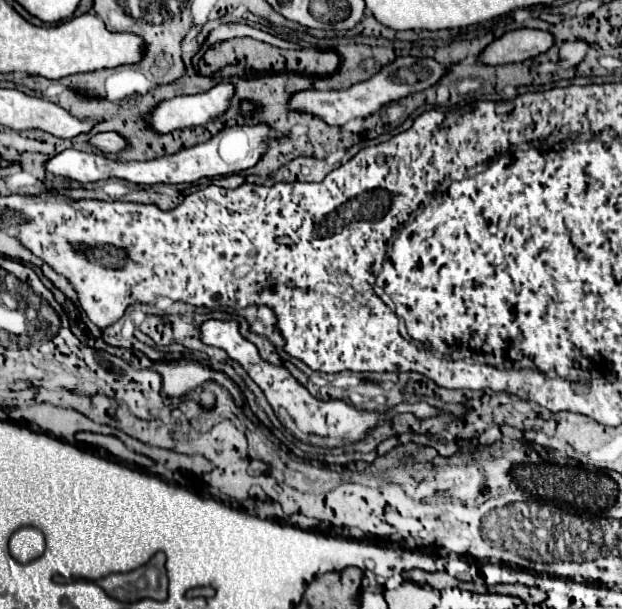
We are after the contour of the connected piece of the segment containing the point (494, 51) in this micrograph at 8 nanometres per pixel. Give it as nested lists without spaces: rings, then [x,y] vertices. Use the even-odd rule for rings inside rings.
[[[517,29],[509,31],[501,39],[493,41],[479,57],[481,63],[487,65],[505,65],[519,63],[541,53],[547,53],[555,43],[553,33],[539,29]]]

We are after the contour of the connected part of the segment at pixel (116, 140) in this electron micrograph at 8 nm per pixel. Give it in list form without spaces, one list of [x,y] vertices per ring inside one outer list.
[[[97,133],[97,135],[89,135],[91,137],[91,143],[95,147],[99,147],[101,153],[117,153],[125,147],[125,139],[117,133]]]

